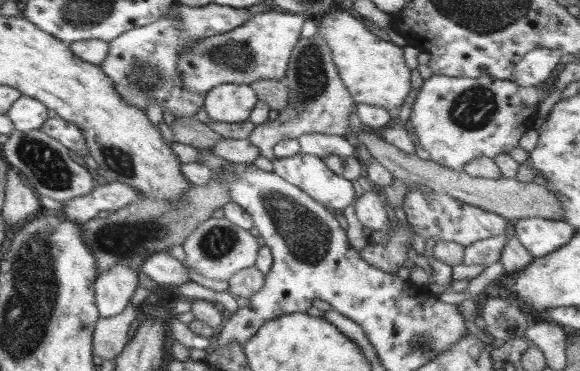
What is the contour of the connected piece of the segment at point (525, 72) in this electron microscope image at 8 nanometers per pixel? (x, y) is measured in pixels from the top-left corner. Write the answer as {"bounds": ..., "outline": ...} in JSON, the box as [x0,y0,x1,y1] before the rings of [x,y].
{"bounds":[510,48,562,87],"outline":[[[545,48],[529,51],[513,68],[510,80],[521,87],[538,86],[552,75],[562,54],[561,51]]]}

